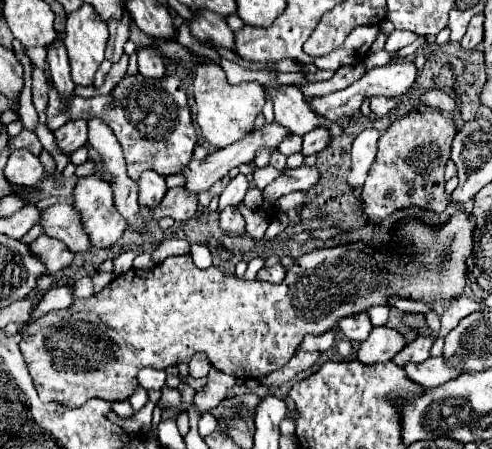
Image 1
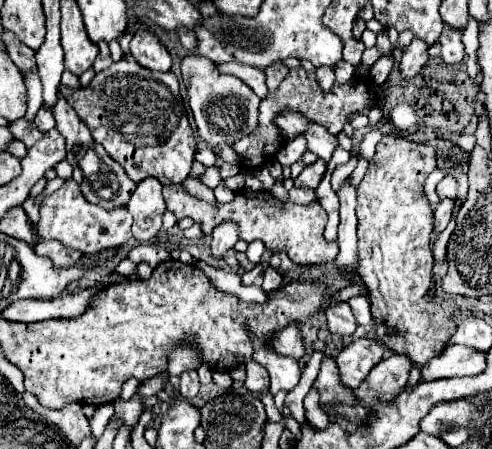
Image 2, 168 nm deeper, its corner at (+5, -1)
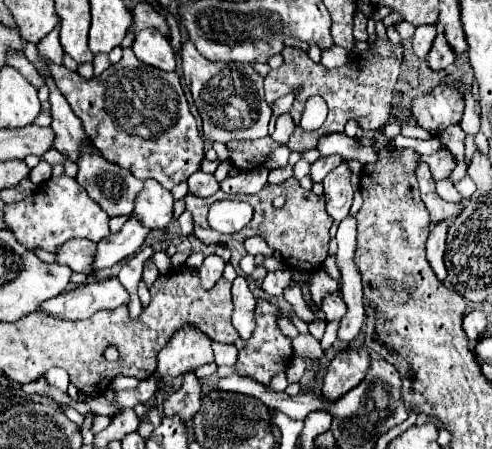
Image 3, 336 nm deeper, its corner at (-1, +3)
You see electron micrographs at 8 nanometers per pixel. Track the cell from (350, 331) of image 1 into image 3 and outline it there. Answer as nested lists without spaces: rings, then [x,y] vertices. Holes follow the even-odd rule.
[[[334,292],[322,298],[322,312],[326,314],[326,320],[342,320],[346,314],[346,304],[344,300]]]

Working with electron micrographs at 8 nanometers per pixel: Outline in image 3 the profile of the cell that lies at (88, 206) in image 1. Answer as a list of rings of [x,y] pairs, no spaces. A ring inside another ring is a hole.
[[[66,174],[42,182],[30,198],[24,198],[22,202],[16,204],[6,204],[4,210],[6,228],[10,228],[10,232],[18,238],[18,242],[22,242],[22,246],[26,246],[32,252],[36,248],[56,252],[58,246],[62,246],[72,238],[86,238],[92,242],[100,242],[110,234],[108,220],[110,216],[102,212],[102,208],[98,208],[98,204],[90,200],[86,190]]]

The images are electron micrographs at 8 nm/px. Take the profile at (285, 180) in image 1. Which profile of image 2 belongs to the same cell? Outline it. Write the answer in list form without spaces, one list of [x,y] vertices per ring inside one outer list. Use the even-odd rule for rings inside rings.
[[[316,160],[310,166],[304,166],[304,170],[300,172],[298,178],[294,178],[294,186],[306,186],[306,188],[318,188],[322,176],[326,172],[326,162],[324,160]]]

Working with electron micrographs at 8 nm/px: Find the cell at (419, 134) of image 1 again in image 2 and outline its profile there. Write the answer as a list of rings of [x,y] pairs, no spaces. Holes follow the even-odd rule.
[[[396,132],[394,134],[384,134],[382,140],[378,142],[378,146],[376,146],[376,156],[374,156],[374,160],[370,160],[366,176],[360,182],[360,186],[358,186],[358,208],[356,208],[356,216],[358,216],[358,274],[362,276],[362,282],[368,288],[368,298],[370,298],[370,304],[372,304],[372,314],[374,314],[374,320],[378,322],[376,324],[376,338],[384,346],[392,348],[394,352],[410,356],[412,362],[414,362],[414,366],[424,366],[430,358],[438,356],[444,350],[448,338],[456,332],[456,320],[454,320],[454,316],[458,314],[458,306],[452,300],[442,300],[442,298],[434,298],[432,302],[426,300],[426,292],[432,286],[432,264],[434,264],[432,246],[430,246],[430,240],[432,240],[432,218],[434,218],[432,212],[434,210],[432,210],[432,206],[428,206],[428,198],[424,198],[424,182],[426,182],[428,174],[436,166],[438,166],[436,148],[432,148],[428,144],[422,144],[422,142],[412,142],[412,140],[408,140],[408,138],[404,138],[404,136],[396,134]]]

